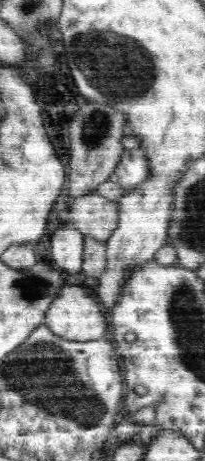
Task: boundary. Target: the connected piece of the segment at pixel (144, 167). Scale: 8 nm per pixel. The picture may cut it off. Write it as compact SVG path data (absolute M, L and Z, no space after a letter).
M139 148L124 151L108 180L120 185L124 189L124 193L129 193L131 189L135 189L137 185L147 181L149 175L151 175L149 160L147 160L144 149Z

